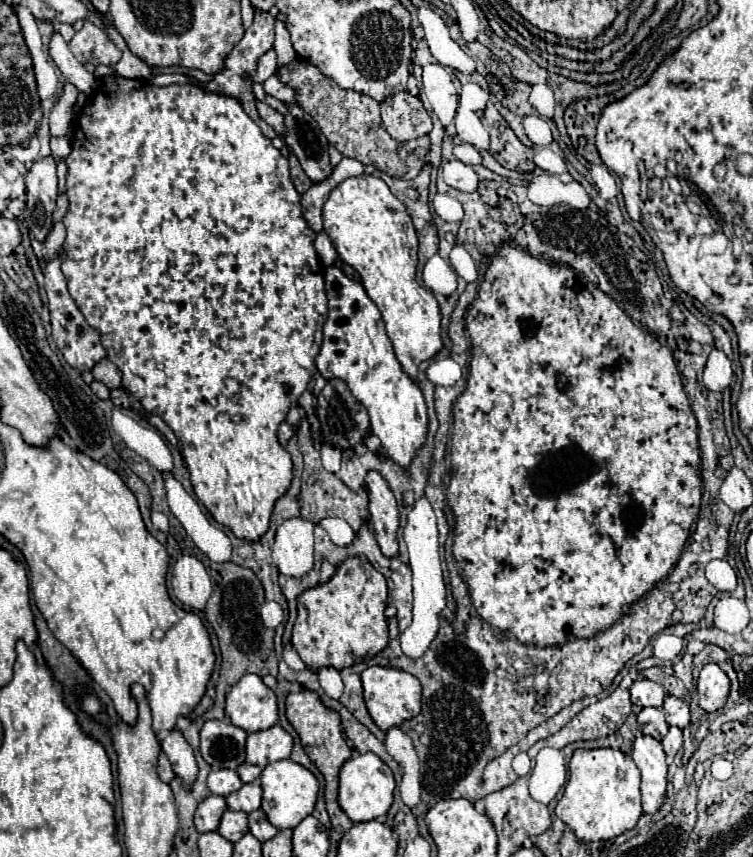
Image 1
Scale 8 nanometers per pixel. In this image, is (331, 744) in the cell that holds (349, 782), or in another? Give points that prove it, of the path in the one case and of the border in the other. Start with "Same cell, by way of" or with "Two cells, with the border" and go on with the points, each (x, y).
Two cells, with the border (354, 753), (353, 757), (350, 757), (340, 769), (338, 795), (340, 807), (354, 823)

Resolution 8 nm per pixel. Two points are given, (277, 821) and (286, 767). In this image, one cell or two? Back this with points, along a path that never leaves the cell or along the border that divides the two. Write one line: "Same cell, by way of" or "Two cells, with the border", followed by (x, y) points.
Same cell, by way of (289, 793)

